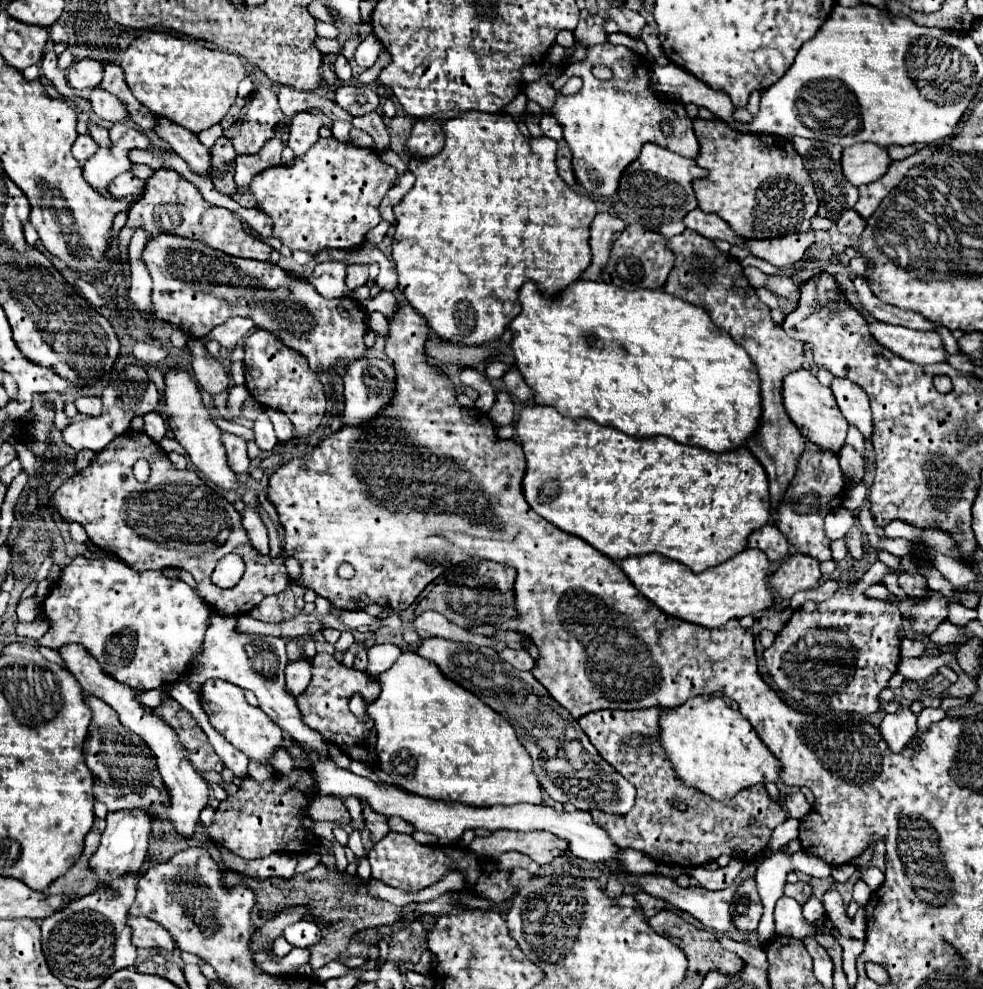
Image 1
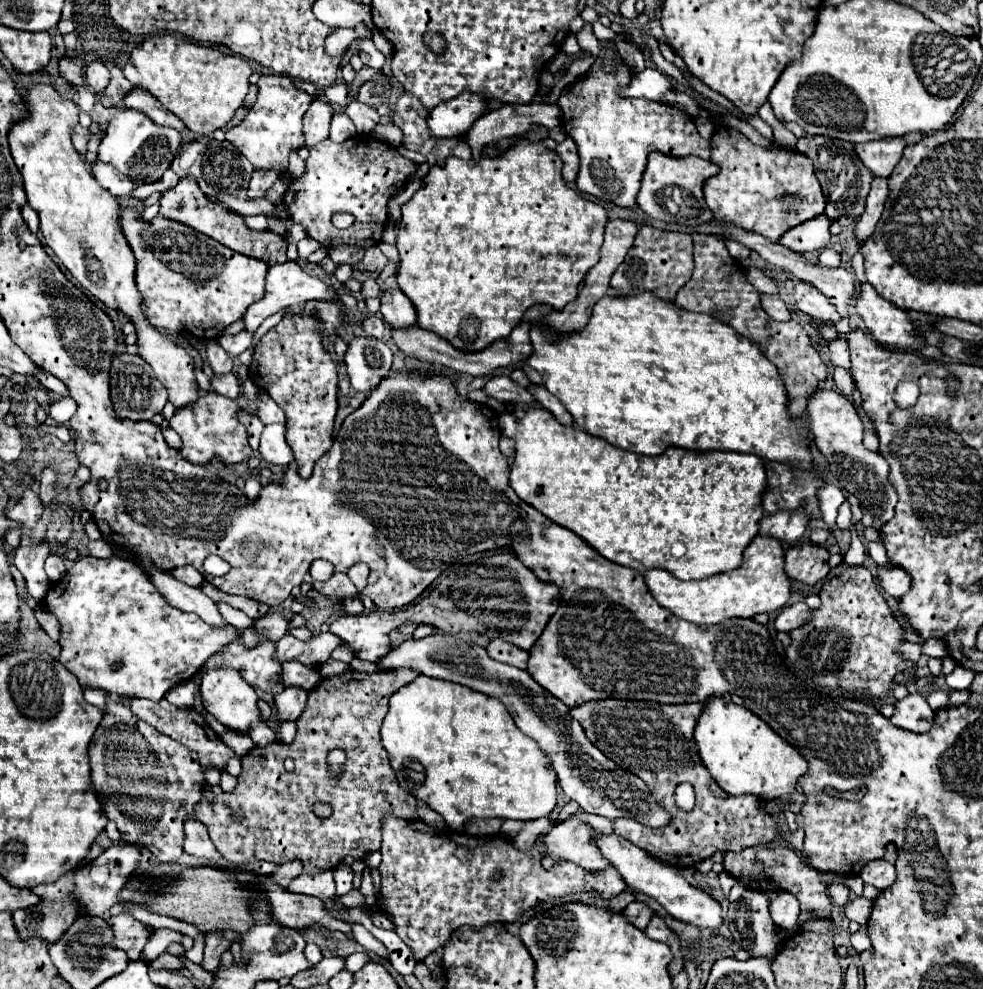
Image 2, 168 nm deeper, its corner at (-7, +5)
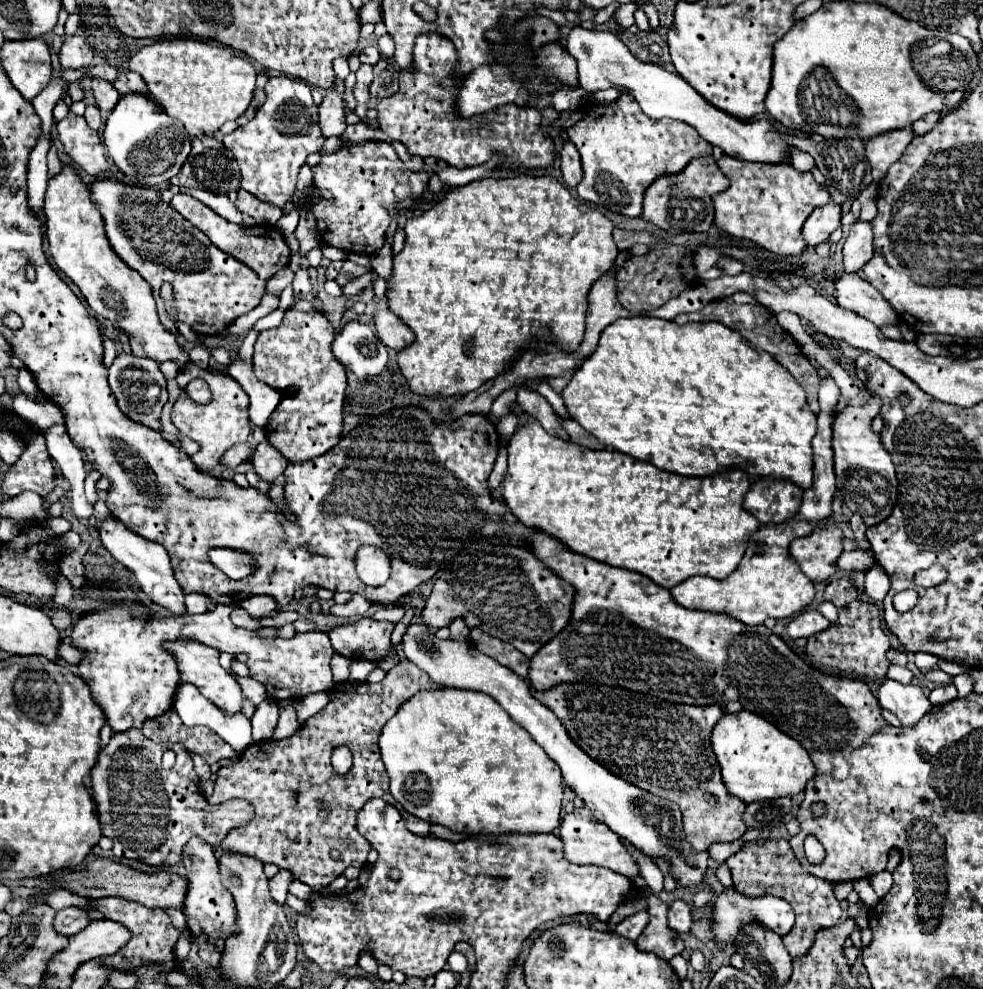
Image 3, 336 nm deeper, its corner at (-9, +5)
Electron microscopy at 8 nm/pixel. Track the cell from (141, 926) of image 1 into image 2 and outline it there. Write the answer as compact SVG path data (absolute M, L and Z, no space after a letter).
M120 913L116 917L110 917L106 923L112 925L112 931L114 931L112 945L116 945L116 949L124 949L128 953L128 957L132 961L136 961L138 955L142 953L144 945L148 943L150 929L146 925L142 925L140 921L136 921L128 913Z

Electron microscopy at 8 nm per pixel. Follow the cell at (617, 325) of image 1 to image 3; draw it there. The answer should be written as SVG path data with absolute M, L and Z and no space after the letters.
M650 315L622 317L602 331L598 347L574 371L572 379L568 381L568 385L564 387L564 391L560 395L564 399L564 405L570 413L570 417L576 419L602 445L606 445L608 449L628 453L640 461L652 463L662 471L688 475L688 477L694 477L694 475L704 477L704 475L724 471L730 467L736 467L736 469L742 467L750 477L756 477L756 475L758 477L768 477L768 475L770 477L786 477L790 481L796 481L796 485L802 485L804 489L812 487L812 445L810 445L810 441L816 433L816 415L808 407L804 389L800 385L796 385L792 375L786 371L786 367L782 367L770 353L766 353L766 351L762 353L762 351L754 349L752 345L748 345L748 341L738 331L726 329L726 325L722 325L718 321L678 325L674 321L666 321L666 319L658 319L658 317L650 317Z

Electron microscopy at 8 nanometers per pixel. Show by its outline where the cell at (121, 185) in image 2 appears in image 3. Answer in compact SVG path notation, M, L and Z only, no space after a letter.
M68 113L58 123L58 137L64 143L66 153L76 165L80 165L92 177L108 177L110 165L100 139L100 133L88 129L84 117Z

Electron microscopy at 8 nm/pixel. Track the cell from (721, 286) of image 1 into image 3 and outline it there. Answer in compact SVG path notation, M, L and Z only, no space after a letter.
M736 291L736 293L730 295L730 297L710 301L704 309L700 309L700 311L696 311L696 313L680 313L680 315L676 315L674 321L680 323L680 325L682 325L682 323L688 323L688 321L718 321L718 323L724 323L724 325L730 327L730 329L736 329L736 331L738 331L746 341L750 341L754 347L768 351L780 365L784 365L784 367L794 375L794 379L798 381L798 385L806 391L808 403L810 403L810 405L818 405L818 399L816 399L816 395L818 395L818 385L820 385L820 375L818 375L818 371L812 367L812 363L808 361L808 357L802 355L802 351L798 349L798 343L792 339L792 335L786 333L786 331L778 325L774 313L772 313L770 309L766 309L764 305L760 305L752 295L748 295L748 293L744 293L744 291Z

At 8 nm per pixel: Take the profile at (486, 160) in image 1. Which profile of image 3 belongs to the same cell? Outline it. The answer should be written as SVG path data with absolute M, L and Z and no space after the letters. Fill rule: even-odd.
M514 173L512 177L506 177L506 179L488 177L488 179L472 181L462 187L454 187L446 191L444 199L438 201L432 209L406 219L404 249L402 253L394 255L394 273L388 283L386 295L388 295L390 311L394 311L416 333L416 341L398 353L398 365L402 369L402 375L408 379L410 389L422 395L432 395L432 397L438 397L438 395L450 397L450 395L470 393L478 389L484 381L502 373L502 369L506 369L508 363L518 357L518 349L526 347L526 343L532 339L554 341L562 345L566 351L576 349L584 337L584 315L588 309L588 299L586 299L588 291L592 283L612 267L618 255L618 249L612 241L612 229L614 225L606 215L602 215L594 205L572 197L570 191L558 179L550 175L532 177L526 173ZM544 327L550 327L550 333L544 333Z

